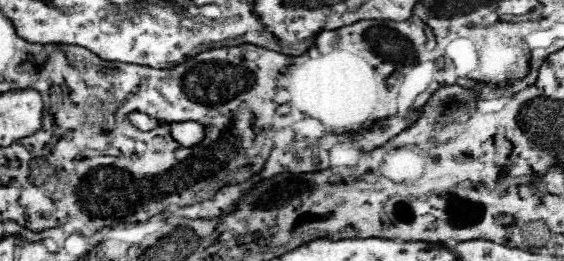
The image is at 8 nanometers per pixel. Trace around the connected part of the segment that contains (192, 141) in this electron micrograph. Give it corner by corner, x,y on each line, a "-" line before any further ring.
171,122
171,138
185,148
193,148
205,140
207,126
201,122

